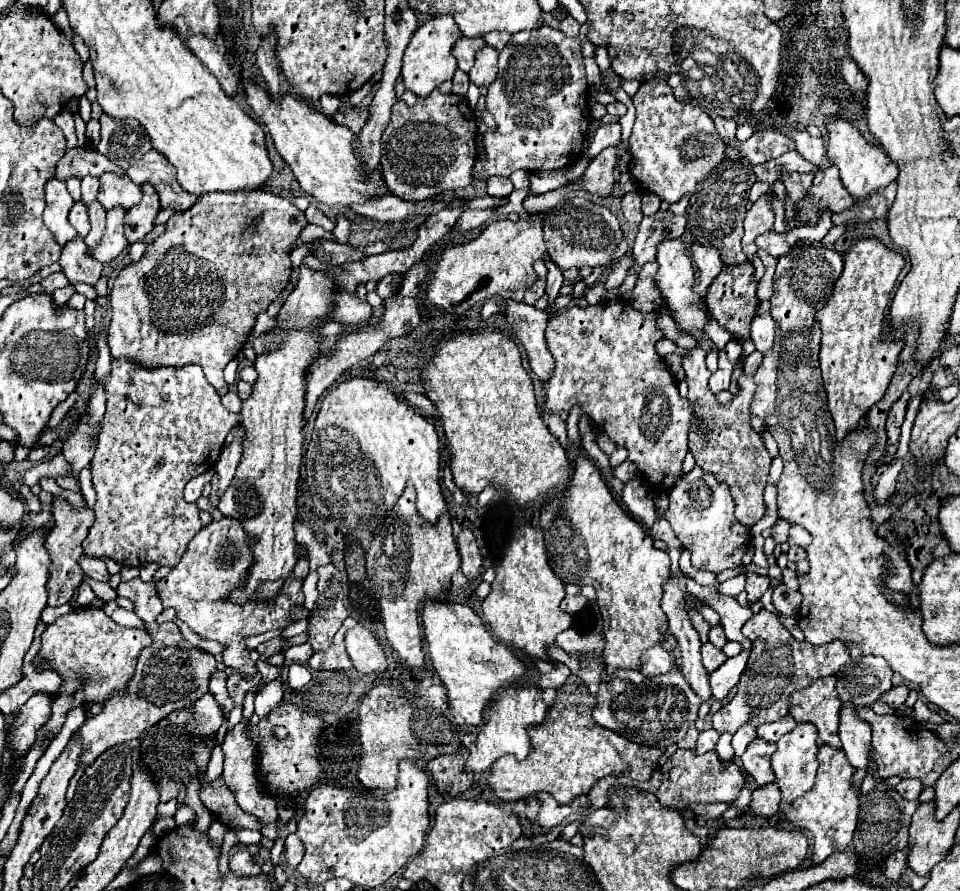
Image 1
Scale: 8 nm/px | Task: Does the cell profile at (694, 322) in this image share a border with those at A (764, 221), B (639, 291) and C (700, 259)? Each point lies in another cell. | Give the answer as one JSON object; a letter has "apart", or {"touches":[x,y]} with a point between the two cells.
{"A":"apart","B":{"touches":[656,283]},"C":{"touches":[694,291]}}

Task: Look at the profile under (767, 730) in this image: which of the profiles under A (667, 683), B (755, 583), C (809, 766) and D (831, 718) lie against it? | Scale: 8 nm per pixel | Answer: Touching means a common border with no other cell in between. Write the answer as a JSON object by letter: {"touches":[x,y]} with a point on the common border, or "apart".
{"A":"apart","B":"apart","C":{"touches":[785,733]},"D":{"touches":[792,717]}}

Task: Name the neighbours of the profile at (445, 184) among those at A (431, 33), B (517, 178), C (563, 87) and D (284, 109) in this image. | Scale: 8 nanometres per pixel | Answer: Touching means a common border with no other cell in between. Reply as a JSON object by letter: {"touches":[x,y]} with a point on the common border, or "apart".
{"A":{"touches":[427,95]},"B":"apart","C":{"touches":[472,168]},"D":{"touches":[383,179]}}

